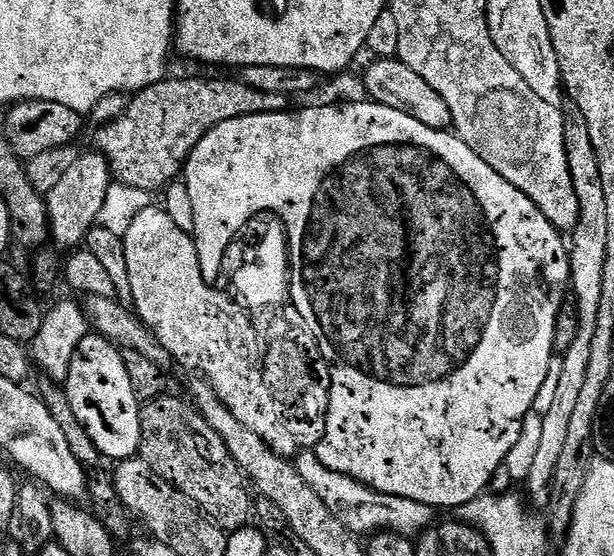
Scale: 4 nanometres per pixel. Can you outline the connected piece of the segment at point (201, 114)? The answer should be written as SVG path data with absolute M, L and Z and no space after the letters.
M166 77L131 96L127 109L112 123L97 126L95 150L106 157L113 180L133 189L146 189L156 193L168 187L183 172L184 164L192 150L218 125L242 117L269 115L275 111L286 111L290 107L289 96L278 93L262 93L246 85L239 77L232 79L172 79Z

